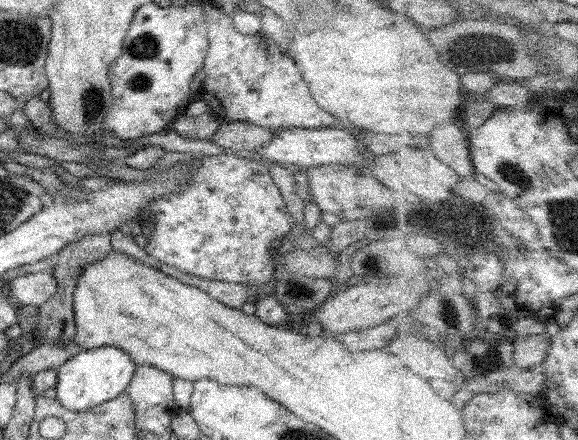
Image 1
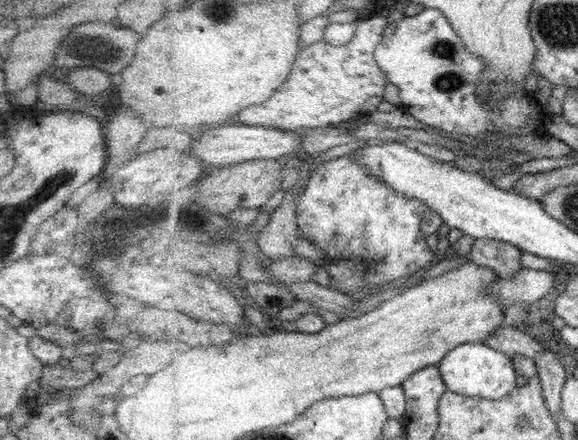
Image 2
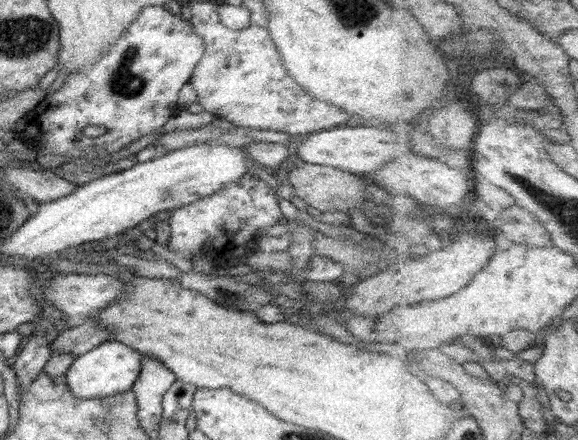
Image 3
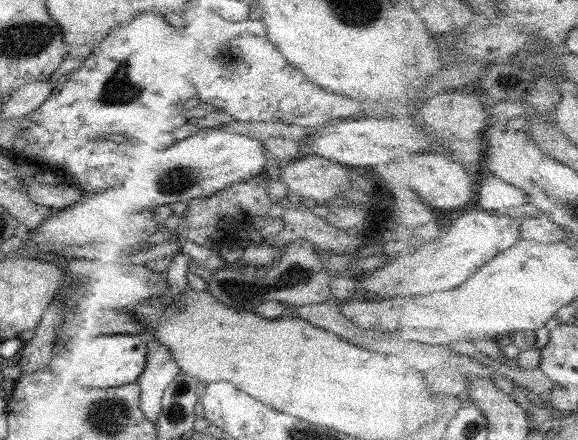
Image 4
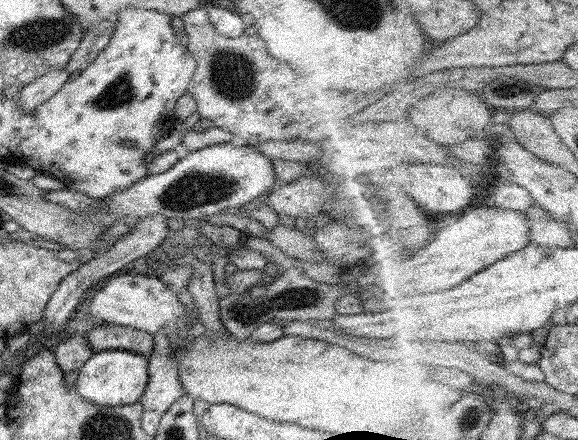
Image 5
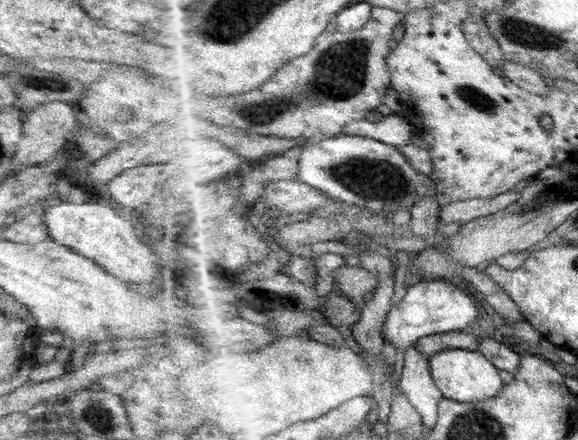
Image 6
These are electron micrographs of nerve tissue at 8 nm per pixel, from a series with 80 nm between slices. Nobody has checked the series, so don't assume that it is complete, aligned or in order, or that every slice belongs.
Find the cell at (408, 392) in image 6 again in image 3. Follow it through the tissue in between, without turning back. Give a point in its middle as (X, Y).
(154, 380)

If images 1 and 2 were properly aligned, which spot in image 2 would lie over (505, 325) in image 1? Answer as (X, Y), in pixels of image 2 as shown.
(70, 327)

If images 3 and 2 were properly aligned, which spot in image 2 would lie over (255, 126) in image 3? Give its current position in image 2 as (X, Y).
(326, 123)

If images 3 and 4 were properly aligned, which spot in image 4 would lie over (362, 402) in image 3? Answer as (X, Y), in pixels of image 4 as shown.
(364, 395)

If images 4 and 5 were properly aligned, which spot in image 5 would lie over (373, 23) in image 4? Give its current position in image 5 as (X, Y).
(374, 25)

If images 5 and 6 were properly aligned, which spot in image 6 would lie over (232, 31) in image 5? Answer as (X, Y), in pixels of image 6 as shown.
(343, 25)

